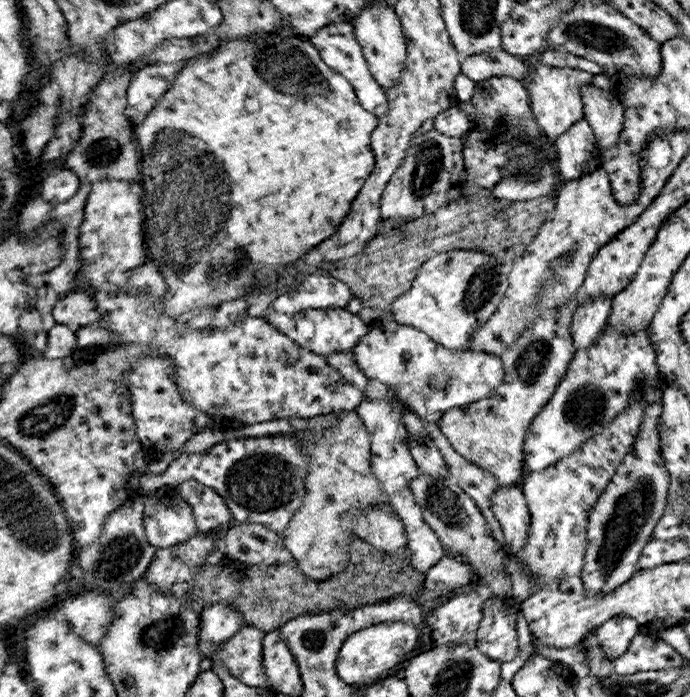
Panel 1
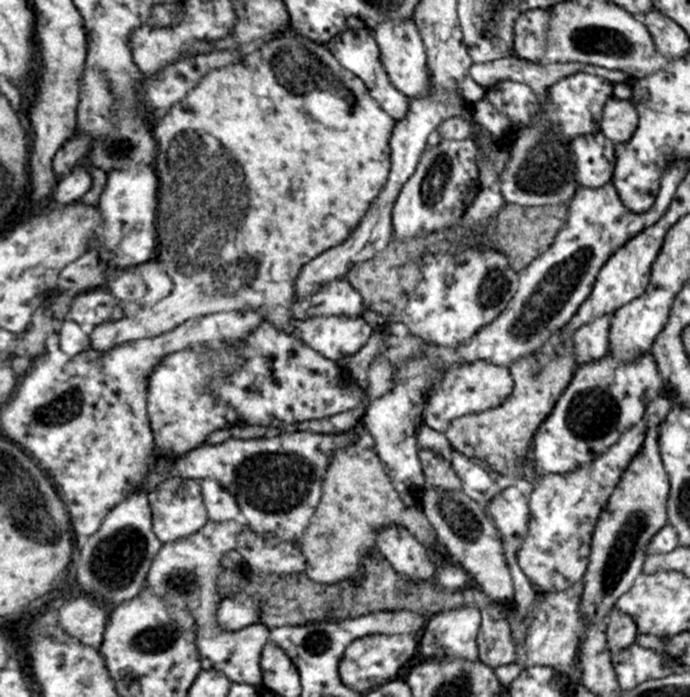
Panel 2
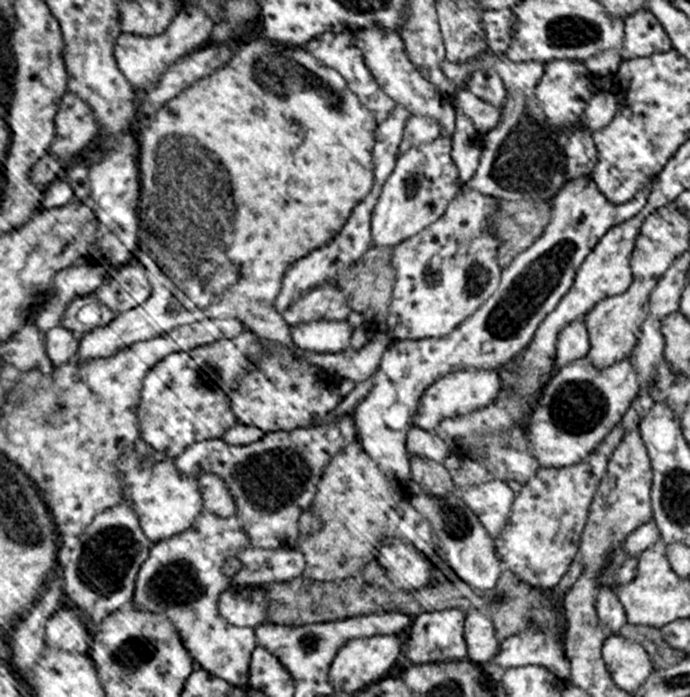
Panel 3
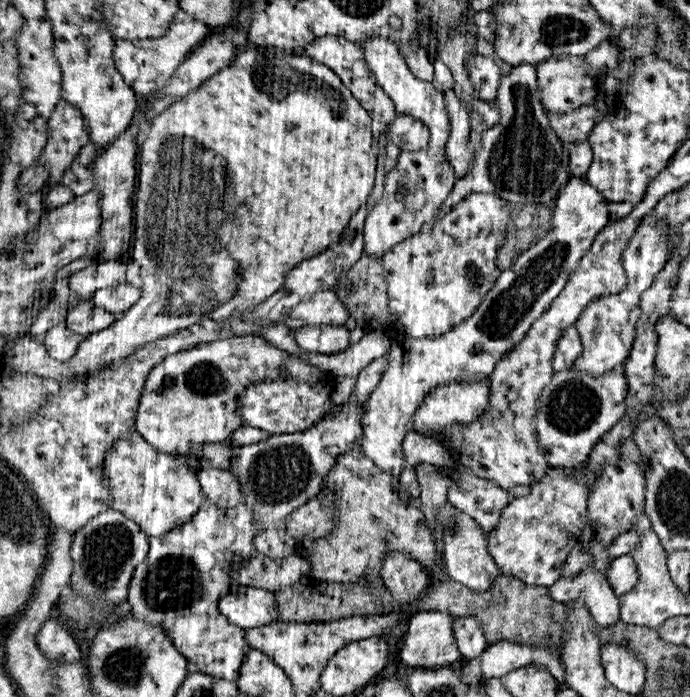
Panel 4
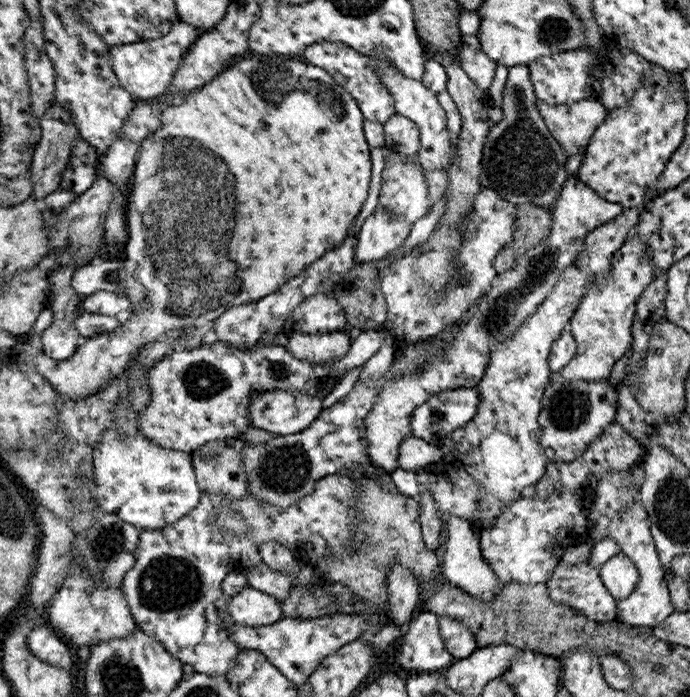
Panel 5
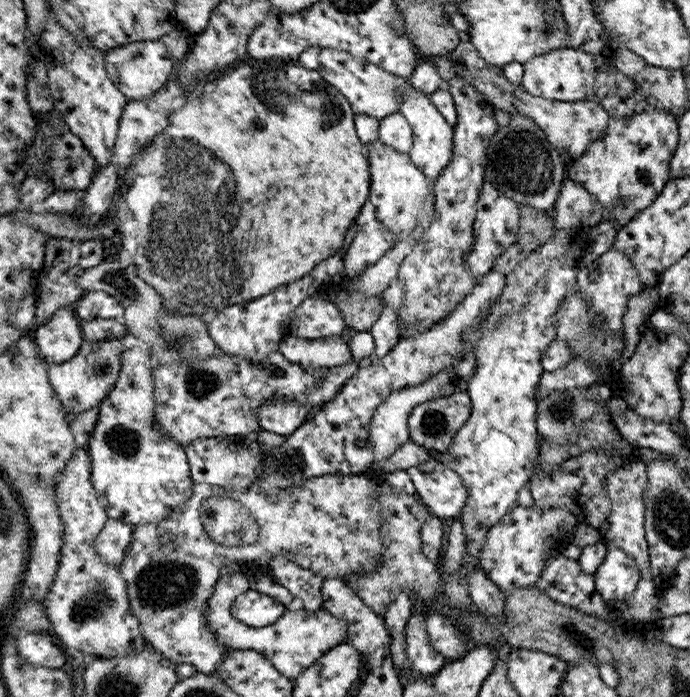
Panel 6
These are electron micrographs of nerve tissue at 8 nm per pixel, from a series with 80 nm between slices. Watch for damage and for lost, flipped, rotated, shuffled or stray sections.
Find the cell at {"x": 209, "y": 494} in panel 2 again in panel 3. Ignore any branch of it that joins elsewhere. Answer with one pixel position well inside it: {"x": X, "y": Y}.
{"x": 218, "y": 500}

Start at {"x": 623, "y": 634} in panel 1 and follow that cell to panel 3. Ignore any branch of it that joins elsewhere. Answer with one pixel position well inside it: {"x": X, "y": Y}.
{"x": 611, "y": 614}

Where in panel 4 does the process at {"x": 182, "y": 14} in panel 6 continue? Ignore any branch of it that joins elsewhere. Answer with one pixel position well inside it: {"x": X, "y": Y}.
{"x": 214, "y": 4}

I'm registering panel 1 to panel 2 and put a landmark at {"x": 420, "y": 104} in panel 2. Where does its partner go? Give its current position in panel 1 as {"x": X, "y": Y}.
{"x": 402, "y": 101}

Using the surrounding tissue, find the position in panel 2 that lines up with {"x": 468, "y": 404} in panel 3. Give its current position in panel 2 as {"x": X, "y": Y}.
{"x": 479, "y": 409}

